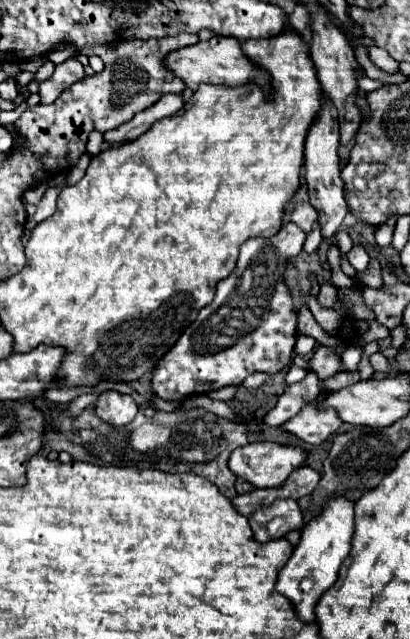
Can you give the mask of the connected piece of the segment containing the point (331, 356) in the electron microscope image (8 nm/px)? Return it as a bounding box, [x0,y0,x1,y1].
[311,345,345,381]

